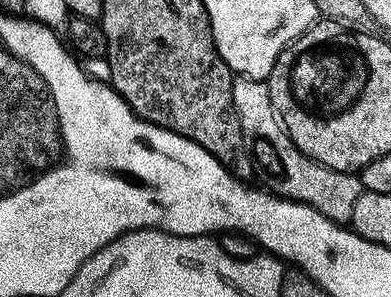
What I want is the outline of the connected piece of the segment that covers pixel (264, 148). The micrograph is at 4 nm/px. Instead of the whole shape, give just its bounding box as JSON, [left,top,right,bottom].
[233,79,363,226]

